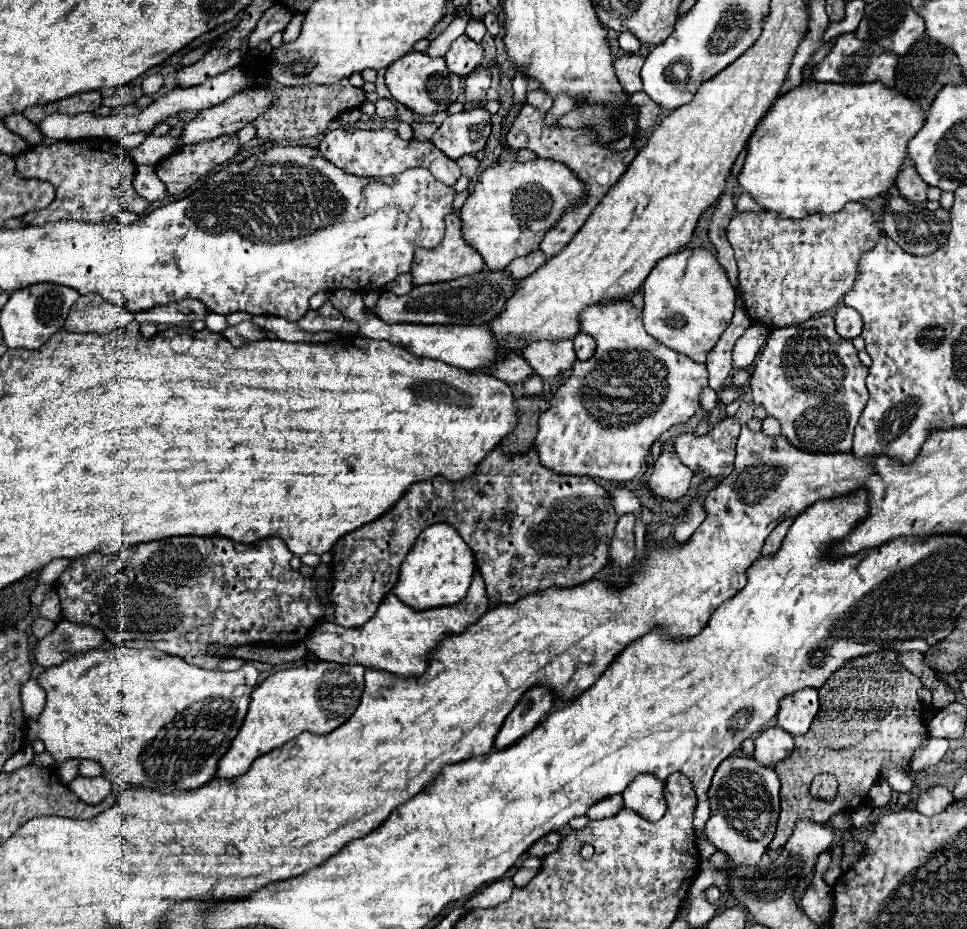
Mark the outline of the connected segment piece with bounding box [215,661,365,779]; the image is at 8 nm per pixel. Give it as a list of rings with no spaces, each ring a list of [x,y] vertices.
[[[317,661],[315,667],[299,665],[269,675],[251,693],[251,705],[243,721],[243,727],[231,741],[227,753],[217,763],[215,777],[233,779],[243,775],[259,755],[265,755],[267,751],[281,747],[283,743],[291,741],[303,731],[325,735],[343,725],[353,715],[353,711],[361,701],[361,693],[365,687],[363,673],[365,667],[361,665],[339,665],[339,663]]]

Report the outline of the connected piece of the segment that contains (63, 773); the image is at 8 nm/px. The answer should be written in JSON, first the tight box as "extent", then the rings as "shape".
{"extent":[57,760,80,784],"shape":[[[69,760],[69,763],[65,763],[65,765],[61,765],[59,769],[57,769],[57,775],[59,775],[59,779],[61,779],[61,783],[67,784],[67,782],[71,782],[77,777],[78,773],[78,765],[80,760]]]}

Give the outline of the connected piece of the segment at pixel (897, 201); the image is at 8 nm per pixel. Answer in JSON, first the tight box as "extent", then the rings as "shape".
{"extent":[881,191,951,255],"shape":[[[897,191],[883,195],[885,197],[885,207],[881,211],[883,215],[883,233],[889,235],[903,251],[911,255],[929,255],[937,249],[939,235],[949,235],[951,231],[951,221],[949,213],[945,209],[929,211],[923,205],[909,203],[905,197],[897,197]]]}

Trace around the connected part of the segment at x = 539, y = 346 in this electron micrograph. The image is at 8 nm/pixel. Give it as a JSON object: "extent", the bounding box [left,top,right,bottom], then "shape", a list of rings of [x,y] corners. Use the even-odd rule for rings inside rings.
{"extent":[519,339,577,377],"shape":[[[569,339],[553,343],[553,341],[535,341],[525,347],[525,351],[519,353],[531,369],[539,377],[557,377],[563,371],[571,369],[577,361],[573,343]]]}

